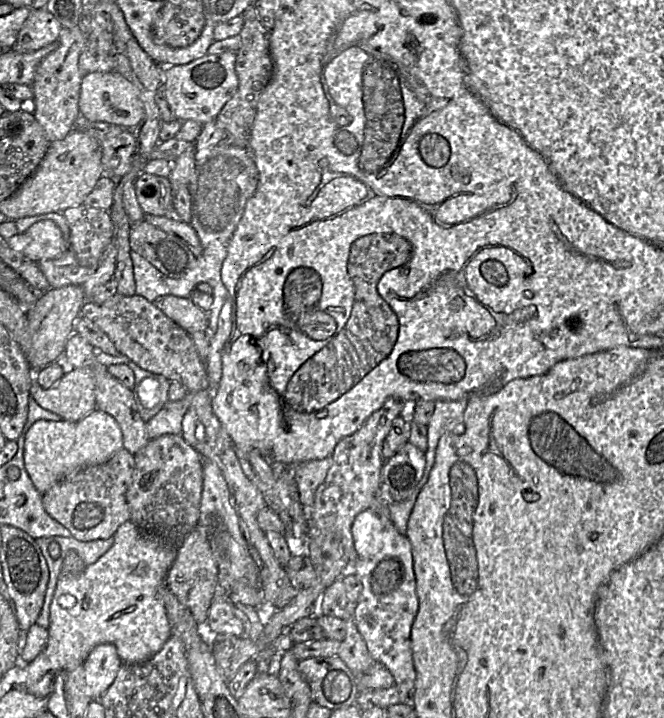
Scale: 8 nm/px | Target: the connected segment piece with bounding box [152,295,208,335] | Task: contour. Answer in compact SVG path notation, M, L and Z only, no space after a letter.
M159 296L152 304L189 335L206 331L208 328L207 313L198 308L188 297Z

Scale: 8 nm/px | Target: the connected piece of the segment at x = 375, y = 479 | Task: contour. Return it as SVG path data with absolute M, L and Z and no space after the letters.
M390 397L382 407L371 414L362 426L353 434L341 439L334 448L331 459L332 464L328 470L325 480L318 486L314 495L314 503L308 510L311 531L316 529L336 528L341 534L341 542L344 555L348 563L354 563L358 554L354 547L351 525L357 514L362 511L370 510L381 517L390 517L388 504L396 501L384 501L381 494L381 473L384 464L382 456L382 445L387 436L393 420L407 412L407 405L401 400Z

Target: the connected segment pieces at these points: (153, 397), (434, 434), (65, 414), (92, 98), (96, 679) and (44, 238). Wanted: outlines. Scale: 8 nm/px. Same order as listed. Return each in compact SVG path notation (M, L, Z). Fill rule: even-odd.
M101 351L96 352L96 361L106 367L113 364L127 364L134 373L133 395L138 411L144 422L151 420L169 401L170 382L162 375L148 372L125 355L112 356Z
M465 399L436 400L433 415L427 424L427 450L425 452L425 469L423 476L429 476L435 463L435 454L440 437L448 432L462 434L465 432Z
M93 365L67 368L62 378L49 389L43 389L33 380L30 397L63 420L83 419L96 409Z
M115 71L84 75L81 80L78 106L80 114L91 122L106 122L131 131L144 116L144 106L138 89Z
M110 643L95 647L83 663L85 694L98 700L114 682L123 664L116 647Z
M52 220L34 223L26 232L7 239L8 245L32 261L57 259L68 249L61 230Z

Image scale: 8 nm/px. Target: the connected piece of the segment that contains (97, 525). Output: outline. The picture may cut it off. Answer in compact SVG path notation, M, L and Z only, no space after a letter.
M123 447L107 462L87 467L54 484L42 495L43 507L77 540L108 539L115 534L121 524L130 520L126 492L134 468L134 455Z

